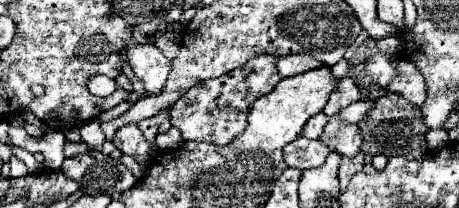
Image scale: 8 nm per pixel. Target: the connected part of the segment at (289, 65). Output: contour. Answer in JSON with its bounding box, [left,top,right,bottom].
[276,55,324,77]

